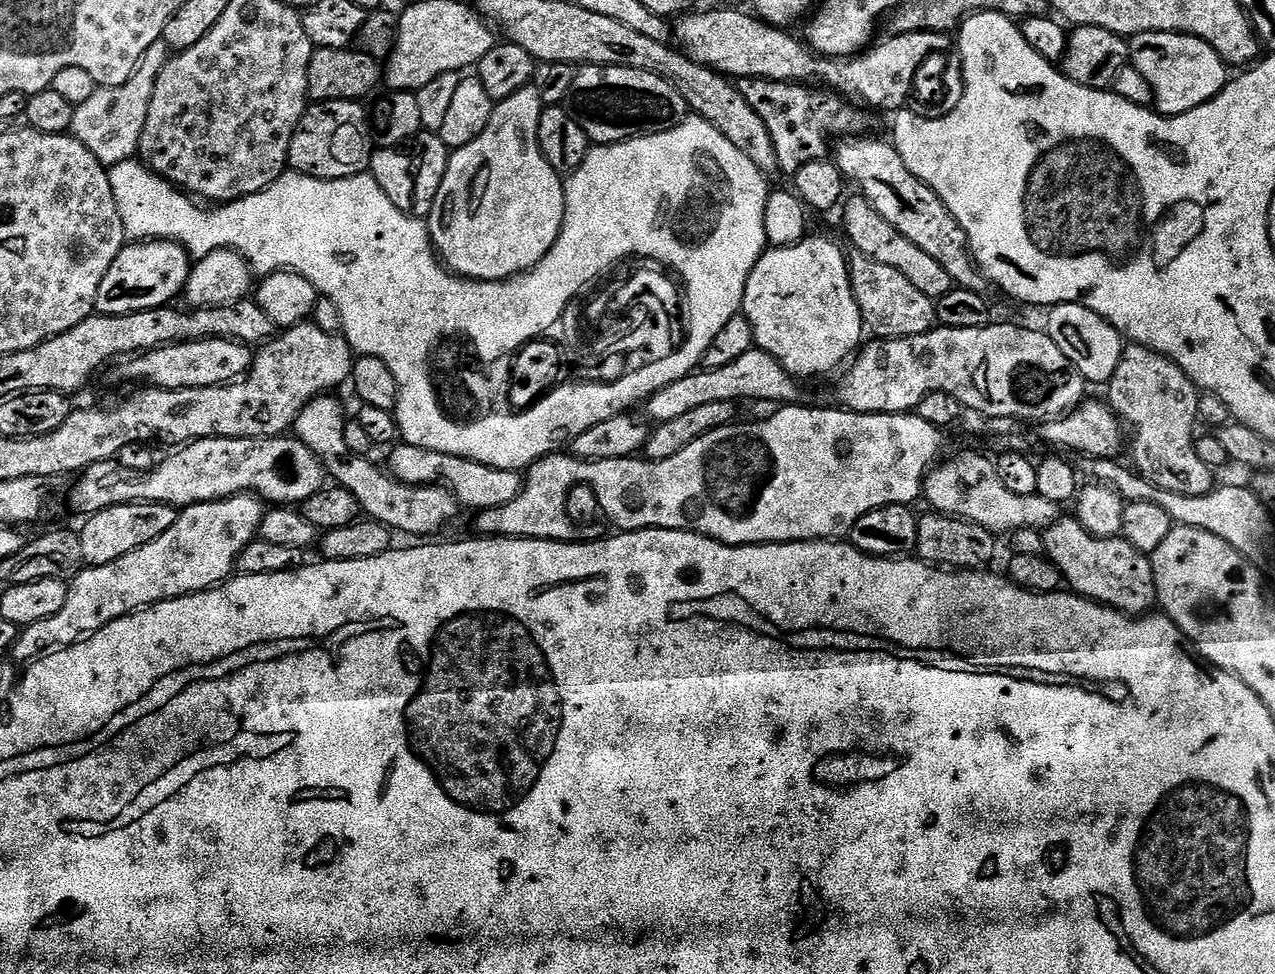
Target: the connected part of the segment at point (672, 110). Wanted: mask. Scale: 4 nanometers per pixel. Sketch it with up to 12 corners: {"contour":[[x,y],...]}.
{"contour":[[585,64],[566,101],[593,145],[678,126],[658,74]]}

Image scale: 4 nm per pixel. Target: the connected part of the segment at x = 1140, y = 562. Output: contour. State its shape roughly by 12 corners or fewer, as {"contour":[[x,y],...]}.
{"contour":[[1064,514],[1044,550],[1077,596],[1133,618],[1157,603],[1151,559]]}

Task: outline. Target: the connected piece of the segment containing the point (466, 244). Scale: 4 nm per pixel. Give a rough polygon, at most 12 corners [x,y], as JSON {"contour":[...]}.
{"contour":[[535,83],[448,157],[426,218],[447,271],[504,280],[564,221]]}

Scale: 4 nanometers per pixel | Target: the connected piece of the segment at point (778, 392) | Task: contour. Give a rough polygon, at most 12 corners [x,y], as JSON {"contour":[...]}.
{"contour":[[753,346],[646,401],[656,424],[710,402],[799,401],[797,377]]}

